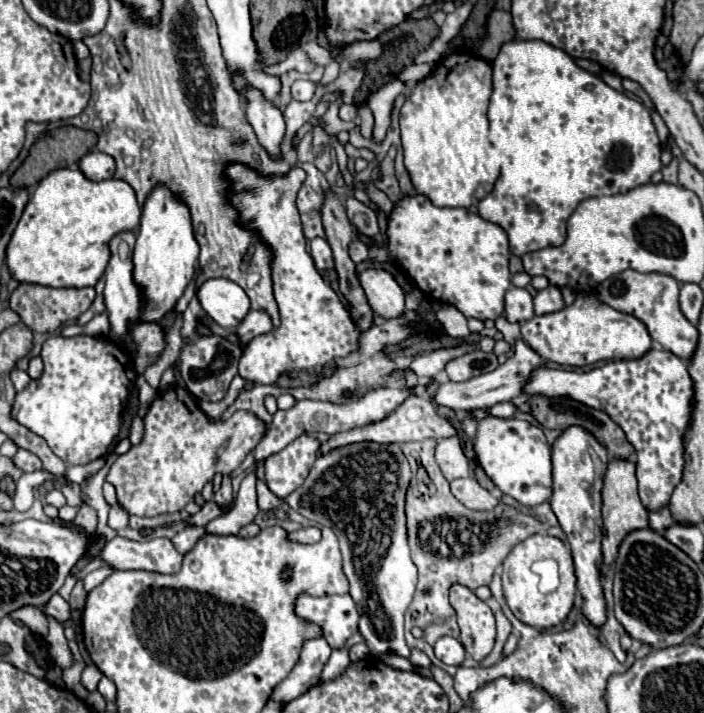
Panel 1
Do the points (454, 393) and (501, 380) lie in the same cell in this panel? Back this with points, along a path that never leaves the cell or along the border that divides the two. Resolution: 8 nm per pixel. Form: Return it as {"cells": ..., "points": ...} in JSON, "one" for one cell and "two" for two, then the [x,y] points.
{"cells":"one","points":[[478,390]]}

